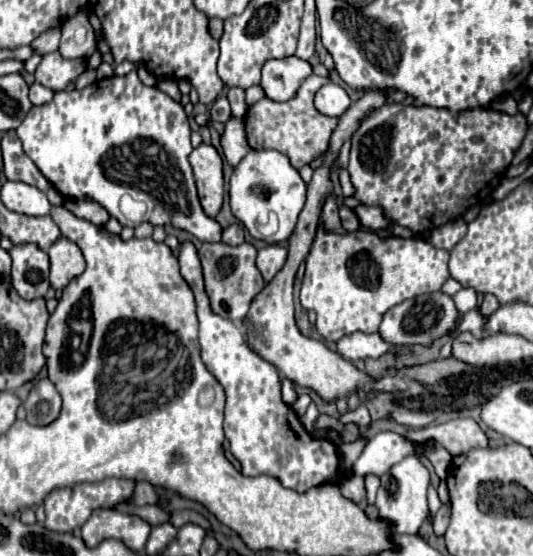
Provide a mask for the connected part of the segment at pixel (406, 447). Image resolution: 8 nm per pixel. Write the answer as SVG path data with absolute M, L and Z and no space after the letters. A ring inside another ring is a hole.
M380 432L364 446L360 458L354 464L354 474L382 476L384 472L388 472L388 468L392 468L396 462L400 462L404 456L412 452L412 442L408 442L400 434Z

